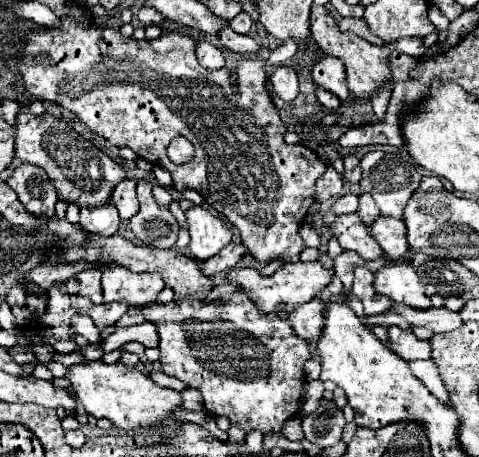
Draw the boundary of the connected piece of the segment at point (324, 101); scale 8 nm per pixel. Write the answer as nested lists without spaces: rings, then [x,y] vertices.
[[[317,87],[317,99],[319,99],[319,103],[323,107],[327,107],[331,111],[335,111],[341,105],[341,101],[337,99],[337,95],[331,95],[331,91],[323,91],[323,87]]]

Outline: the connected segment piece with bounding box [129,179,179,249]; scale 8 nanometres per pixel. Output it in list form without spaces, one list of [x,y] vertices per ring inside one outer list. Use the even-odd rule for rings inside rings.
[[[137,181],[137,195],[139,195],[139,211],[131,217],[129,229],[139,237],[139,241],[153,245],[157,249],[169,249],[177,241],[179,223],[171,217],[165,205],[157,205],[151,195],[153,185],[149,181]]]

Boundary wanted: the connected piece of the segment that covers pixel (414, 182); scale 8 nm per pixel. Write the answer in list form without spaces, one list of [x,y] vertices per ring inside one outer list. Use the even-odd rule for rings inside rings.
[[[369,151],[361,159],[361,171],[363,177],[359,181],[359,187],[363,193],[371,193],[381,215],[391,215],[395,219],[403,217],[403,209],[411,197],[411,193],[417,189],[421,175],[411,159],[405,159],[403,155],[387,153],[387,151]]]

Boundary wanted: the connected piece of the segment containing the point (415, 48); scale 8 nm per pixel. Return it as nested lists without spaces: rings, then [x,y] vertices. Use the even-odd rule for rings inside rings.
[[[311,13],[311,35],[325,55],[333,55],[343,61],[345,71],[347,71],[349,91],[353,95],[357,95],[359,99],[371,99],[371,95],[375,91],[379,91],[385,83],[393,83],[393,75],[391,75],[391,67],[389,67],[389,55],[393,49],[411,51],[411,53],[421,51],[421,43],[419,43],[421,39],[399,39],[393,45],[375,47],[369,41],[357,37],[355,33],[341,33],[339,27],[335,25],[335,19],[331,13]]]

